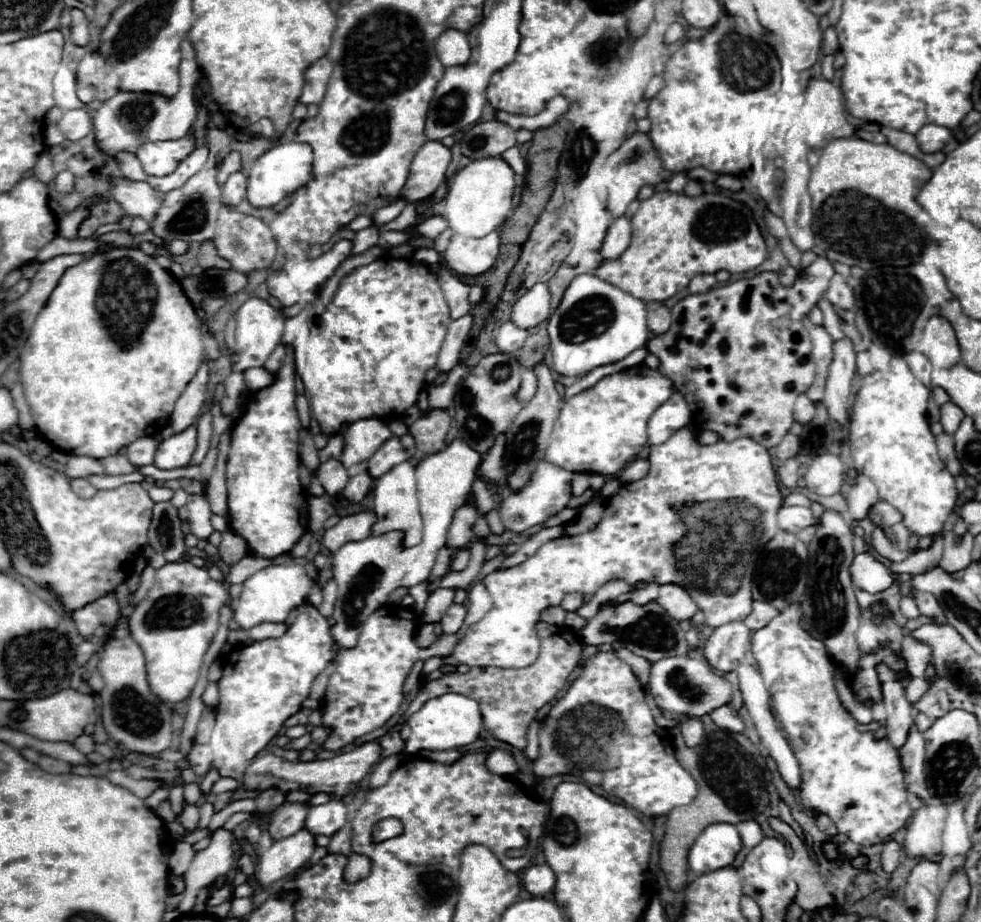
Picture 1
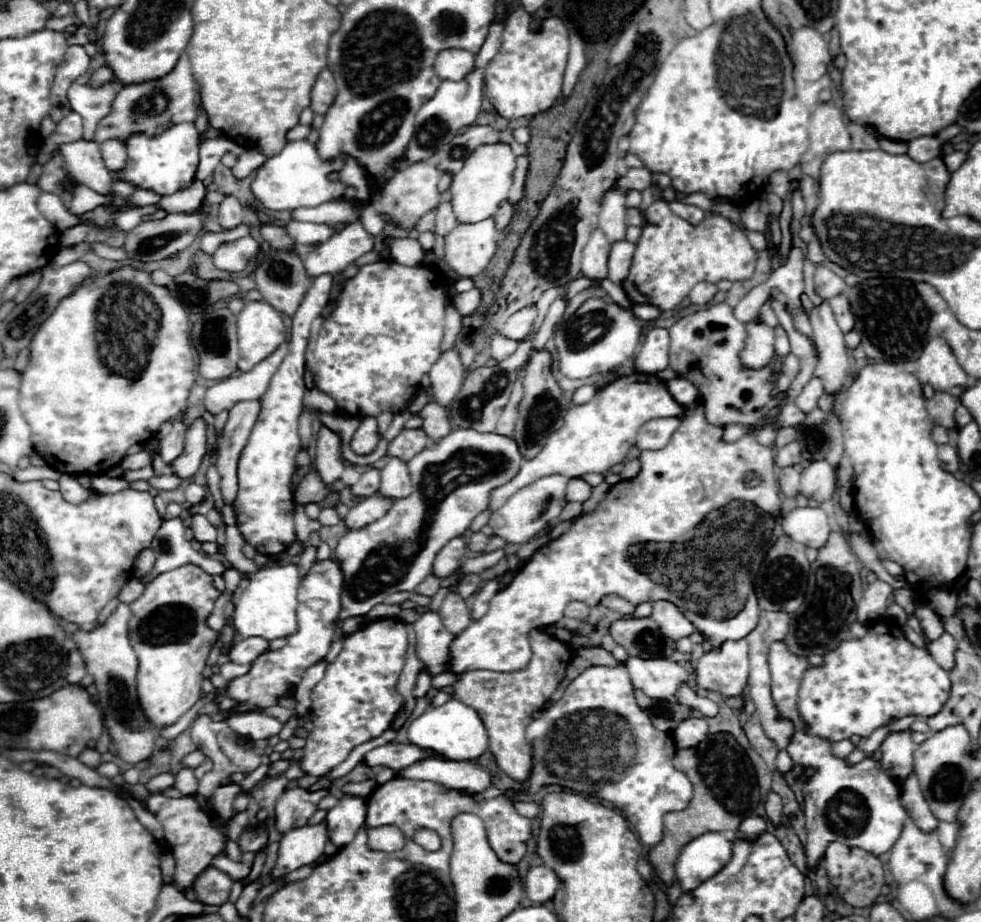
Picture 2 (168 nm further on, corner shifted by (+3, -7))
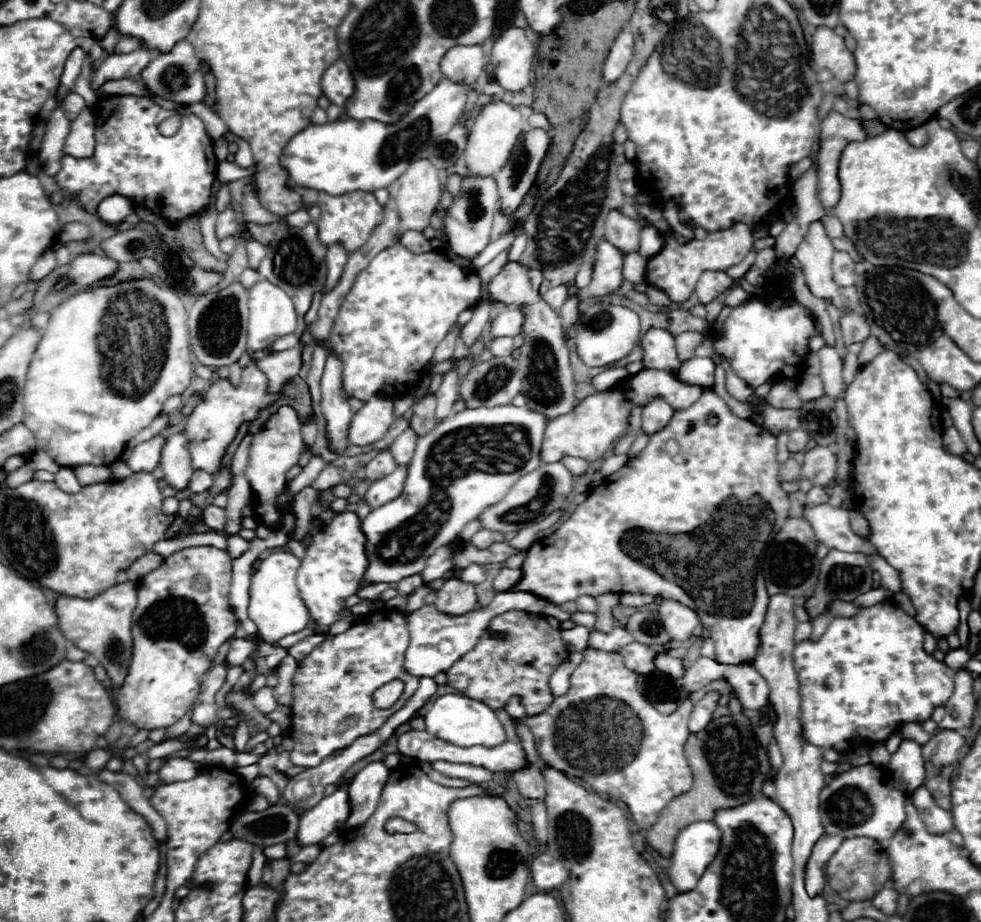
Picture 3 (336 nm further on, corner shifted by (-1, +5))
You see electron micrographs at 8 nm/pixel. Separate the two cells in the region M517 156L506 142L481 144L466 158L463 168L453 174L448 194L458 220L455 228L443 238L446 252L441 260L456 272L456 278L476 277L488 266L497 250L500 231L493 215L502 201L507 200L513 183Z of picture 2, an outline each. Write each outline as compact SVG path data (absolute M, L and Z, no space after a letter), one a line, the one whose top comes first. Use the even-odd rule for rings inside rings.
M500 141L495 144L481 144L474 149L474 152L466 158L463 168L459 172L456 172L456 174L453 174L448 190L449 195L452 193L452 197L449 196L449 199L458 223L477 223L495 215L499 205L502 201L507 200L509 190L511 190L516 161L517 156L512 153L512 148L506 142Z
M493 217L477 223L458 223L443 238L446 244L441 248L446 256L441 260L456 272L456 278L476 277L492 260L499 237Z

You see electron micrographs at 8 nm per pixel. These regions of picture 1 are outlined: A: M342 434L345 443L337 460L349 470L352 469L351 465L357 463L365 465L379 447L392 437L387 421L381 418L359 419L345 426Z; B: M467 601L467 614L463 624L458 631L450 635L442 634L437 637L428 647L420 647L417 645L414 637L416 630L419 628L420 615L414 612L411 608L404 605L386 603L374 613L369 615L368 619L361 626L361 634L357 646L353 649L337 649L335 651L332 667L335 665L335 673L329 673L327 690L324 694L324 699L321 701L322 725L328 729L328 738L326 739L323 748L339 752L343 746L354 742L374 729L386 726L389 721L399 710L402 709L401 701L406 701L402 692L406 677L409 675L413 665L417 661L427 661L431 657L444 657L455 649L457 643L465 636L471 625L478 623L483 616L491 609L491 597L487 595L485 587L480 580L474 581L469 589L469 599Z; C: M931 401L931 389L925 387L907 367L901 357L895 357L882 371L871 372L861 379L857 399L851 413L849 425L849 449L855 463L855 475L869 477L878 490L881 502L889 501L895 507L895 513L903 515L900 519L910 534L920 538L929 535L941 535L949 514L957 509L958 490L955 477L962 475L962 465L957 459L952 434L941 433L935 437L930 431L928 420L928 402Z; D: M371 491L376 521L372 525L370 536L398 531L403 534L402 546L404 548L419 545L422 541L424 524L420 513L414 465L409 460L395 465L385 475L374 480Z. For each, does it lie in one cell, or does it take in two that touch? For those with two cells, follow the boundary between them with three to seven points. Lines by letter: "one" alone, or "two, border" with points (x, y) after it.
A: one
B: one
C: two, border (936, 437), (935, 445), (938, 456), (954, 477)
D: one

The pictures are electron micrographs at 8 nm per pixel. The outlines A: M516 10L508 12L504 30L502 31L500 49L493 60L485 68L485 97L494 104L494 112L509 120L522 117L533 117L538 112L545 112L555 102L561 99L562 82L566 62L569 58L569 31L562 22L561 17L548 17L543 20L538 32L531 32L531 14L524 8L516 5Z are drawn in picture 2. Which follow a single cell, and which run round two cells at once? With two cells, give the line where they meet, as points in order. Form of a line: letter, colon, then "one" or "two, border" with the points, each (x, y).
A: one

